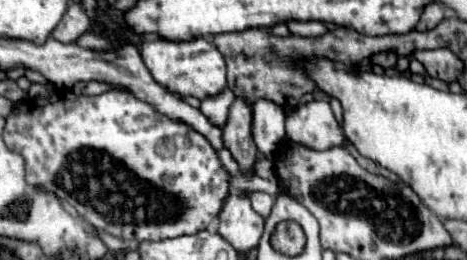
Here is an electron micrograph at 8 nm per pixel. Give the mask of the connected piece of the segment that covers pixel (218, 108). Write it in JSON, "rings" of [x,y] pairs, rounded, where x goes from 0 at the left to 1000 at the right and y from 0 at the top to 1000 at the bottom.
{"rings":[[[482,338],[473,362],[430,385],[430,431],[435,431],[456,477],[478,485],[482,462],[486,462],[486,431],[490,431],[490,408],[499,400],[499,385],[503,385],[503,362],[499,362],[490,338]]]}

